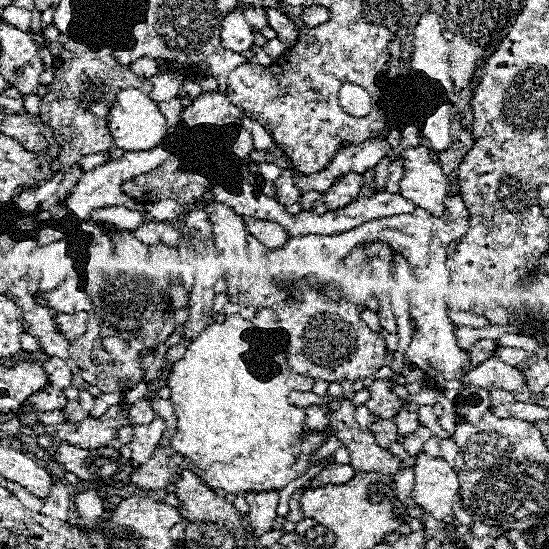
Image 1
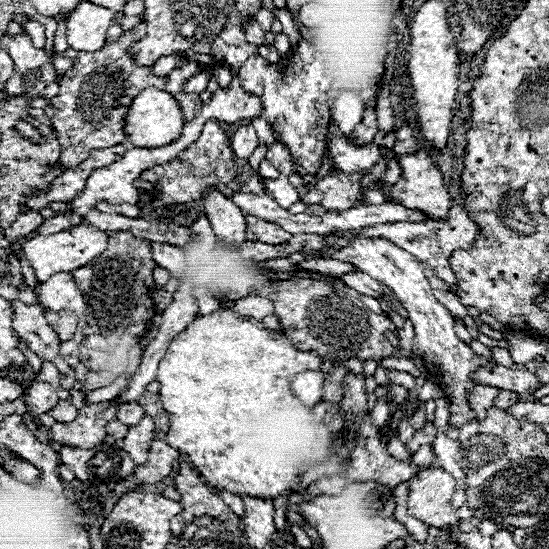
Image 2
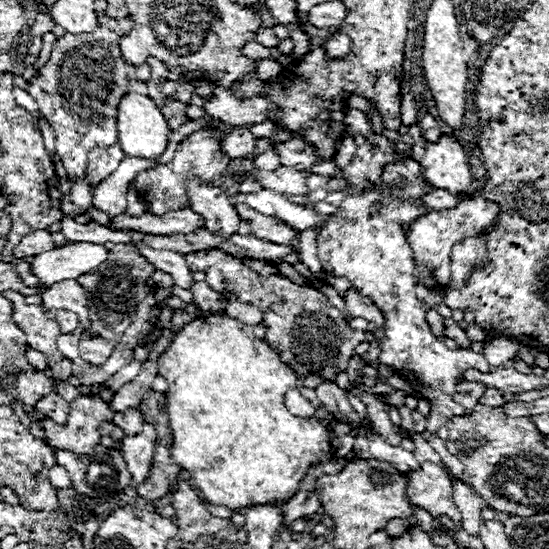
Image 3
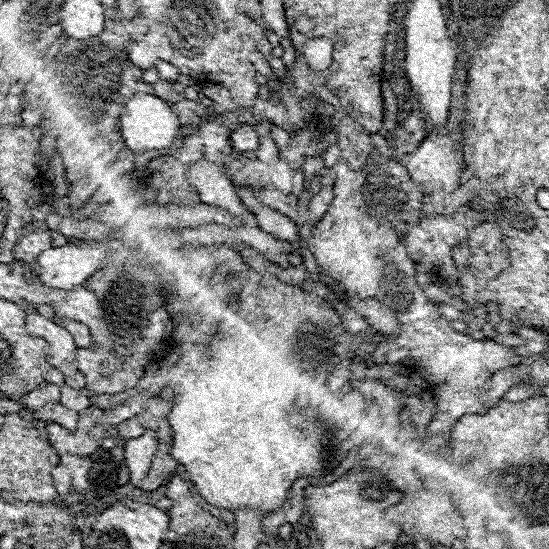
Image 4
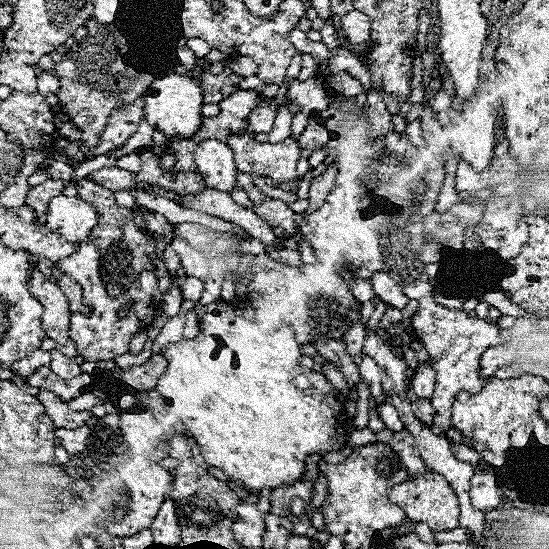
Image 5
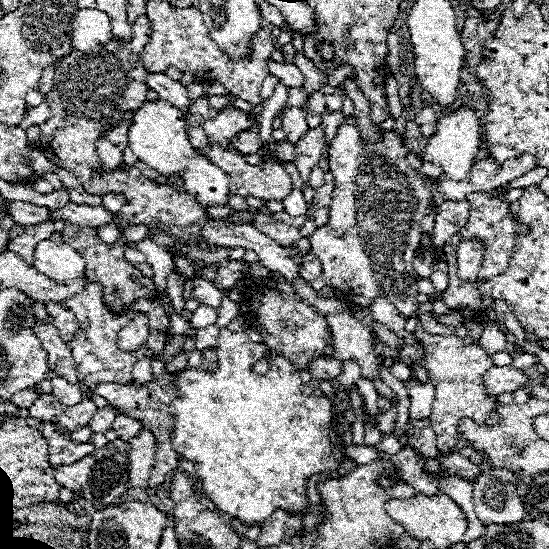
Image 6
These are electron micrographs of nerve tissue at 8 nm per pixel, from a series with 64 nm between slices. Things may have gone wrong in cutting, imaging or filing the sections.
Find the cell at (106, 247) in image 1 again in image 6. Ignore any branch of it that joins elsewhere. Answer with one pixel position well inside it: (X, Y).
(59, 262)

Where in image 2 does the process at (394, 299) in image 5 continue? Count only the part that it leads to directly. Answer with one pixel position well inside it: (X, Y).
(365, 285)

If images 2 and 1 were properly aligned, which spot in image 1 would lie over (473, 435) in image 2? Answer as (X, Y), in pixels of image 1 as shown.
(473, 434)

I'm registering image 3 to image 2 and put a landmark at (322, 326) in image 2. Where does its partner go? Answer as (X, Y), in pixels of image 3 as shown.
(300, 346)

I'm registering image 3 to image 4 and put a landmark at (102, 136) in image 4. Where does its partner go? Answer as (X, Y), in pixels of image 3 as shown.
(106, 143)

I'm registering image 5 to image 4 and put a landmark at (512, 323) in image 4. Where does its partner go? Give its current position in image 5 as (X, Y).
(504, 306)

